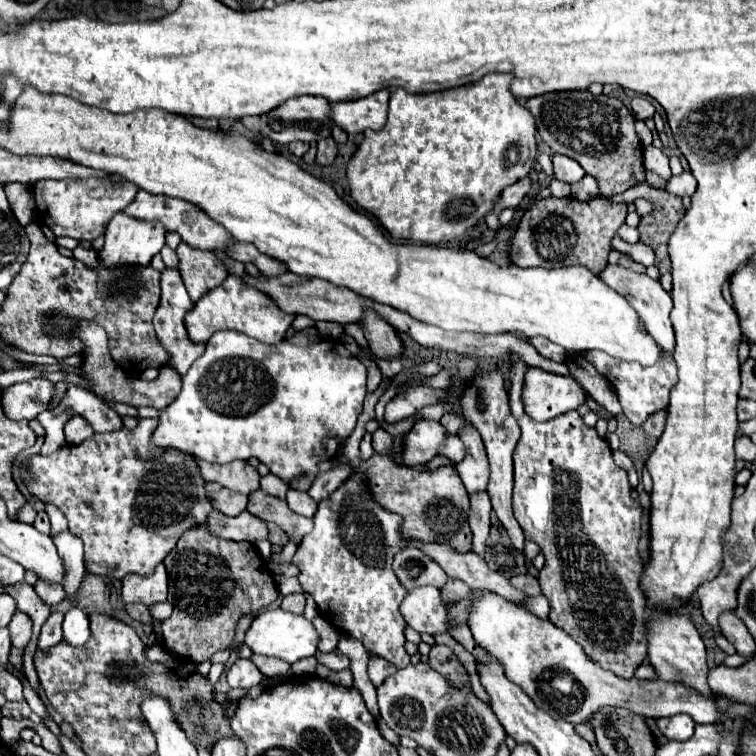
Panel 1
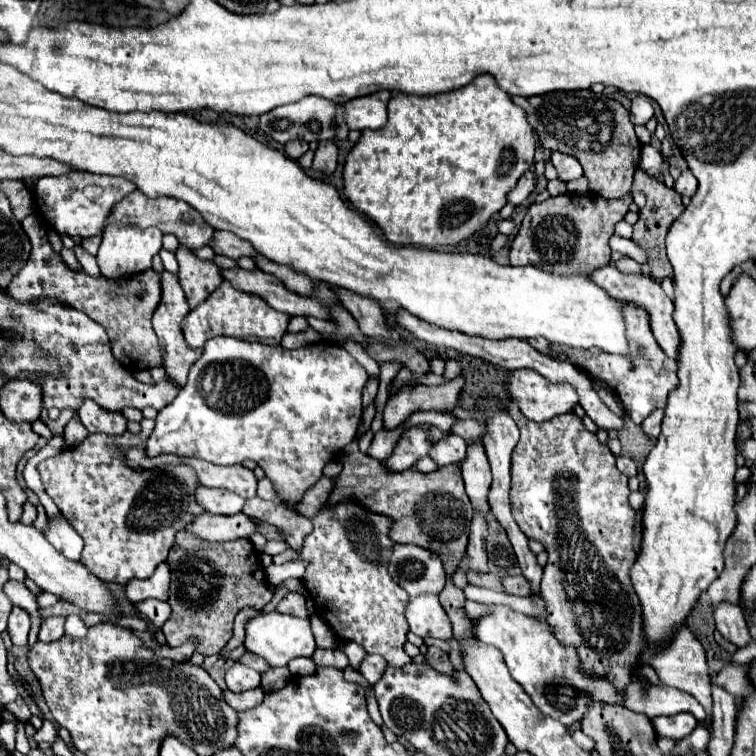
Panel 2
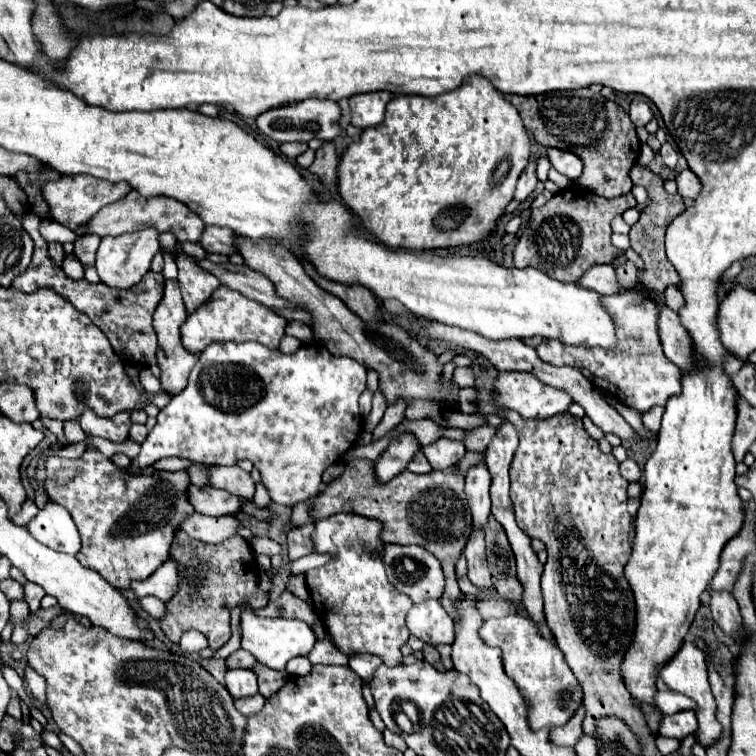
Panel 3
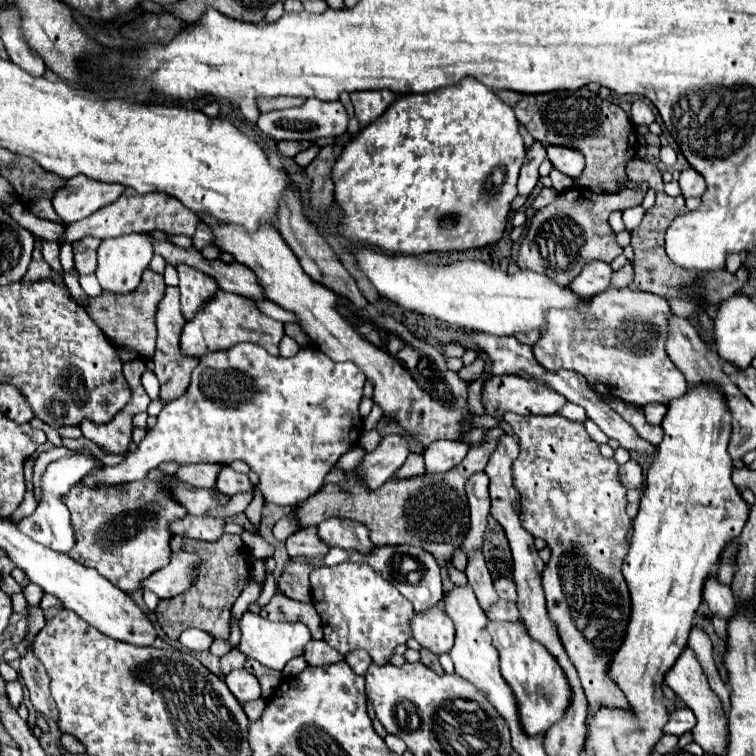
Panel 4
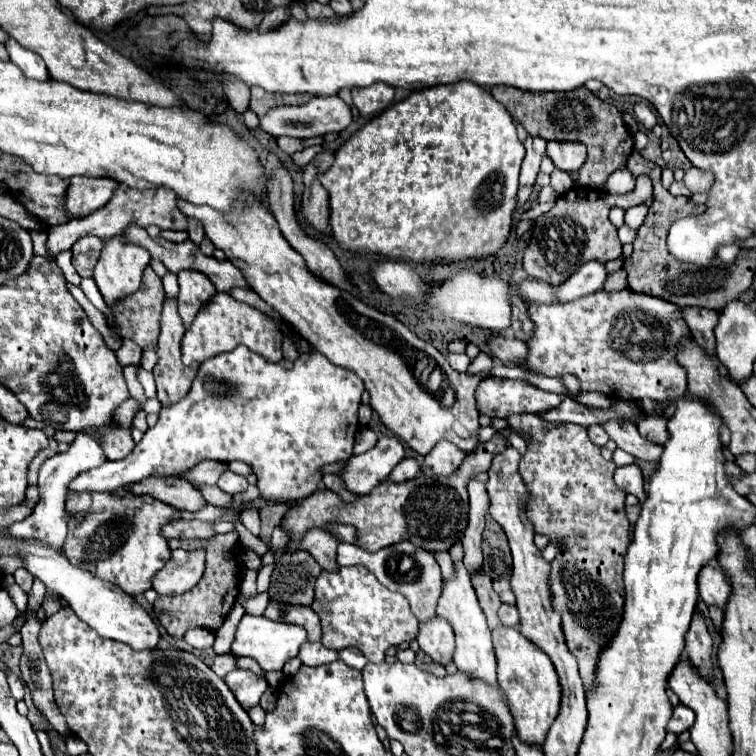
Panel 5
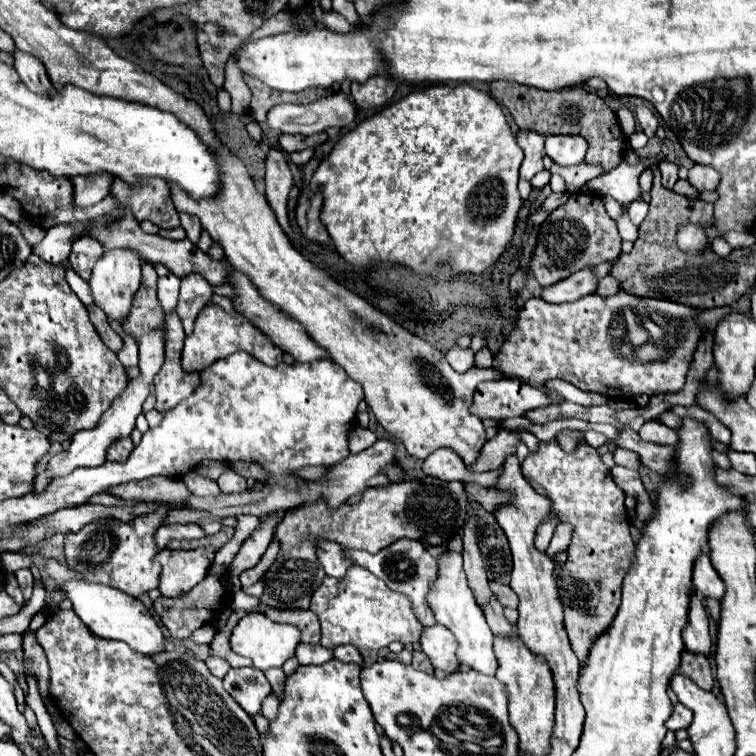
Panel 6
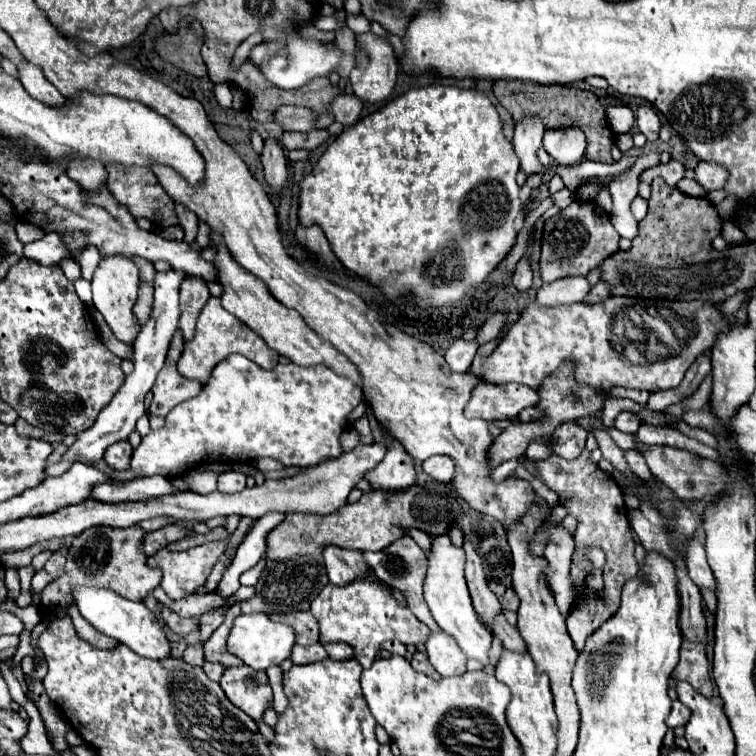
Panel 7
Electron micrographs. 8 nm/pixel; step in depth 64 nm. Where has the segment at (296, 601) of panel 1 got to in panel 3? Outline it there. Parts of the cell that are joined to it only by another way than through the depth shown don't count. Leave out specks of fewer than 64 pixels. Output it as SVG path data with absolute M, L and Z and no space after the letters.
M282 592L274 602L270 600L266 608L254 610L254 612L266 618L296 618L296 620L306 622L308 626L314 626L318 622L314 608L308 602L292 596L290 592Z

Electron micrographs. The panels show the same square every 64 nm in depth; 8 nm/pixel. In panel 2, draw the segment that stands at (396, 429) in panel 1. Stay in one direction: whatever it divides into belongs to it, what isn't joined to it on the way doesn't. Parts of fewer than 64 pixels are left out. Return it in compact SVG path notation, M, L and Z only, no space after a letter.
M434 410L420 411L412 414L402 425L406 430L420 424L430 424L438 427L443 432L451 429L456 417L449 411L438 412Z

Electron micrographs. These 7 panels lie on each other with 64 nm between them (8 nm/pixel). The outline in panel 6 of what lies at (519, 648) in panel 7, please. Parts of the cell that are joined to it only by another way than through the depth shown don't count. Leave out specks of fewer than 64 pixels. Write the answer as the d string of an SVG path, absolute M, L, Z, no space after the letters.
M496 596L490 600L490 604L484 608L484 614L486 614L486 622L490 626L490 630L496 634L496 636L506 636L506 638L516 638L516 628L512 624L506 622L504 614L502 614L502 604L496 600Z

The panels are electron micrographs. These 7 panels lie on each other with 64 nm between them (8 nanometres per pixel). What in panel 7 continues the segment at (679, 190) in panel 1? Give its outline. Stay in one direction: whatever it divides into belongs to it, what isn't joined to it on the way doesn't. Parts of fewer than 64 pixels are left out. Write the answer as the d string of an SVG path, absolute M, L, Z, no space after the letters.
M700 162L696 166L696 180L700 186L704 186L708 192L720 190L726 186L728 170L716 162Z

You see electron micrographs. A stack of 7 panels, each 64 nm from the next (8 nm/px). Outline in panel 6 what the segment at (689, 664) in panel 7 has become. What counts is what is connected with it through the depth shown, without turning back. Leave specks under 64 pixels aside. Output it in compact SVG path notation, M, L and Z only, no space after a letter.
M684 650L678 674L694 680L702 690L712 690L712 684L714 684L712 670L710 670L708 658L704 658L702 654L692 654L692 652Z

